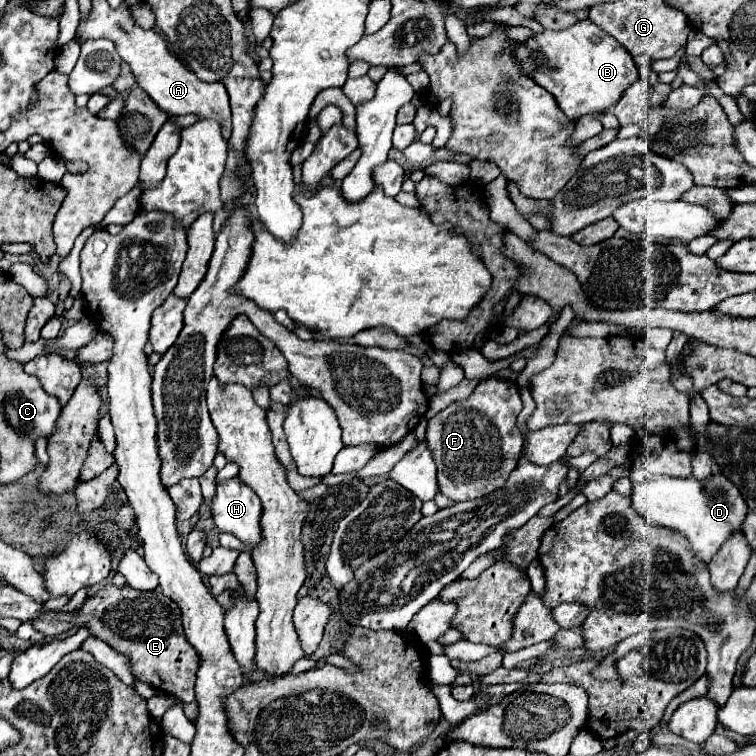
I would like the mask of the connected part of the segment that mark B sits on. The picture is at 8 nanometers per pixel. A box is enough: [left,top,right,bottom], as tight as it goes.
[508,19,638,121]

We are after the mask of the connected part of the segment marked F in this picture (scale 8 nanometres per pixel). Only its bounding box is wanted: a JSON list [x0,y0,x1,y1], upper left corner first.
[426,379,524,503]

